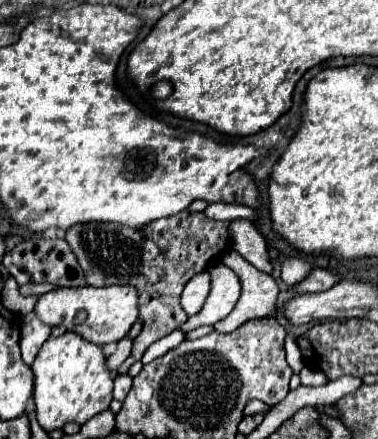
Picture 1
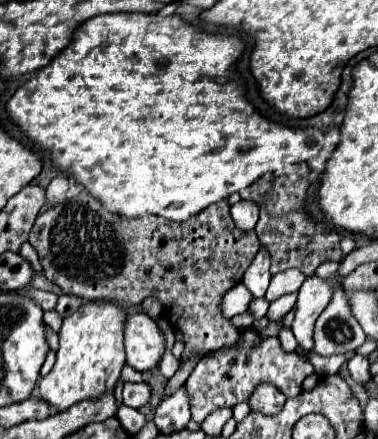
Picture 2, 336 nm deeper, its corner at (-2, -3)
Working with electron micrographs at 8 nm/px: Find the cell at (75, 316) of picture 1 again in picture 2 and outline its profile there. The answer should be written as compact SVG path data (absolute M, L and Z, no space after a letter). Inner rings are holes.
M145 312L127 314L125 318L125 352L127 364L143 372L155 368L165 352L165 342L159 326Z

